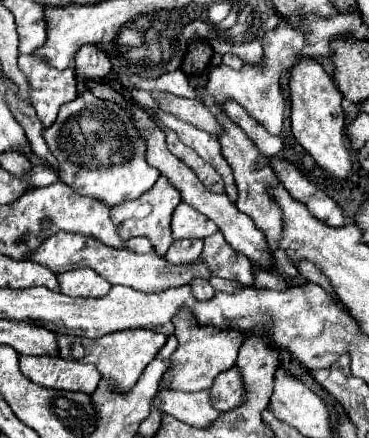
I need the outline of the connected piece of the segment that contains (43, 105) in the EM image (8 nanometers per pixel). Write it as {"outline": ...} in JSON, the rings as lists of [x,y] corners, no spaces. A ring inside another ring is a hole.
{"outline":[[[19,55],[19,69],[29,81],[31,105],[47,129],[55,121],[59,107],[77,97],[75,69],[57,71],[33,55]]]}

